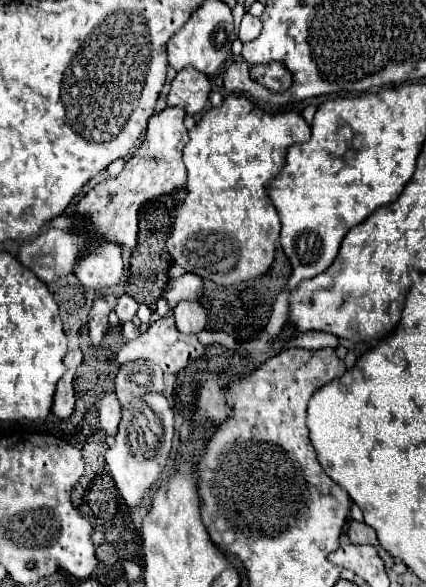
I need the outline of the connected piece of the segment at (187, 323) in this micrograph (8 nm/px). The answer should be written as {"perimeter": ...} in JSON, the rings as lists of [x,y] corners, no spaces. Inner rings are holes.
{"perimeter":[[[180,301],[174,309],[174,317],[176,317],[176,327],[180,333],[194,335],[204,329],[206,311],[198,301]]]}

